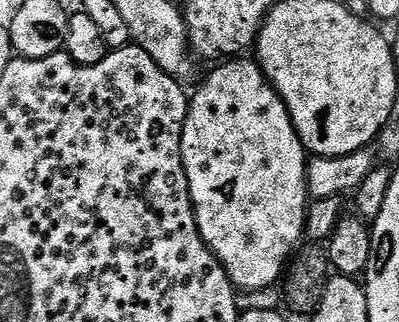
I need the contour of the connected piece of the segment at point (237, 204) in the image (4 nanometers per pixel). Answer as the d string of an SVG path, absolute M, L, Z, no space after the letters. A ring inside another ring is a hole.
M229 59L226 60L224 63L218 64L216 68L214 68L218 69L215 70L214 73L211 74L210 77L207 78L206 81L198 87L197 94L195 92L192 94L189 103L189 110L187 111L187 119L183 123L183 135L181 136L181 158L183 159L183 171L187 175L189 194L191 195L191 199L193 200L193 214L195 215L195 219L197 220L197 226L199 227L199 231L201 232L201 238L205 240L206 247L208 247L208 249L213 252L213 256L221 262L221 266L224 267L224 269L227 271L229 280L233 282L234 286L236 286L238 290L268 290L270 287L276 286L278 282L282 280L283 274L285 272L285 266L289 264L290 257L293 256L295 250L298 248L298 246L302 244L303 238L305 237L305 215L309 212L309 202L311 200L309 196L309 166L307 164L307 150L305 148L305 144L301 142L301 140L299 139L299 135L295 131L295 127L293 126L293 120L291 119L291 115L287 111L287 107L283 103L283 99L277 94L275 90L273 90L272 83L270 83L265 77L265 74L262 73L261 67L257 64L256 60L241 60L245 59Z

